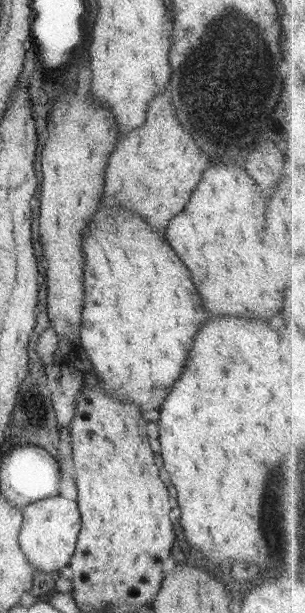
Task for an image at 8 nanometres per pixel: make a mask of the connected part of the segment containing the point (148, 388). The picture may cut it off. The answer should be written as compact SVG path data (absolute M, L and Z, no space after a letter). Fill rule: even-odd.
M100 208L84 227L84 240L80 241L80 246L84 252L84 304L79 328L81 346L92 363L100 387L120 401L136 403L140 413L144 414L164 402L168 394L164 388L172 386L182 374L180 364L184 364L208 312L184 262L170 248L165 237L150 229L138 213L124 210L116 214Z

